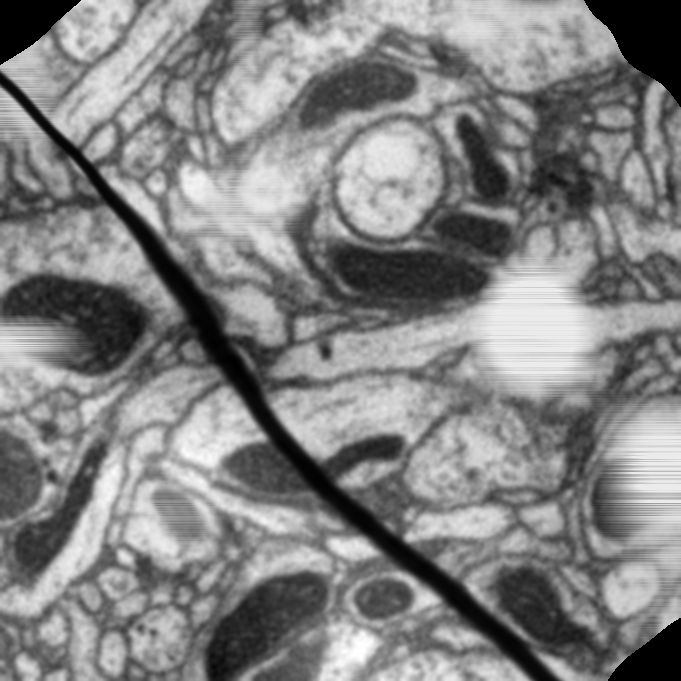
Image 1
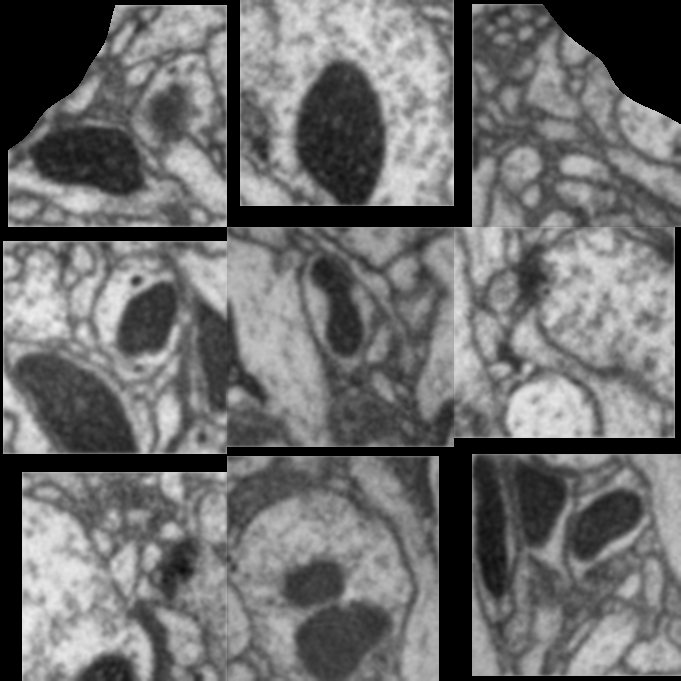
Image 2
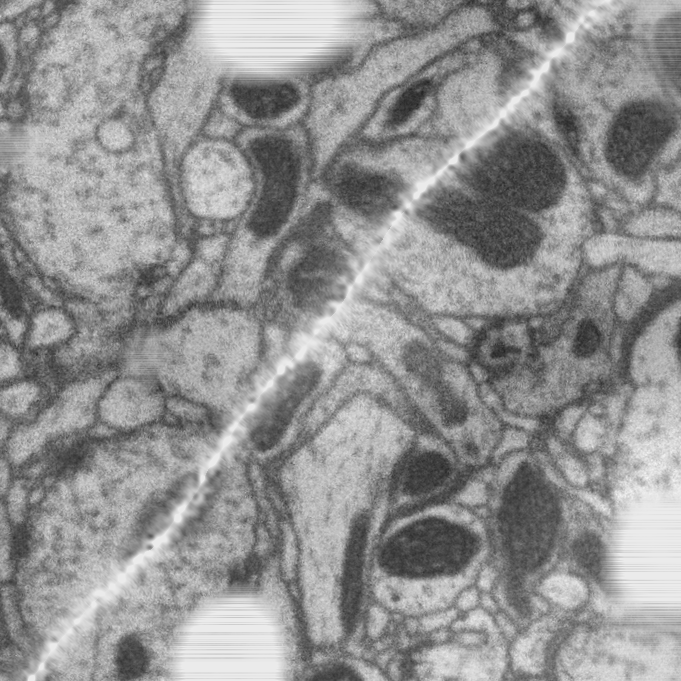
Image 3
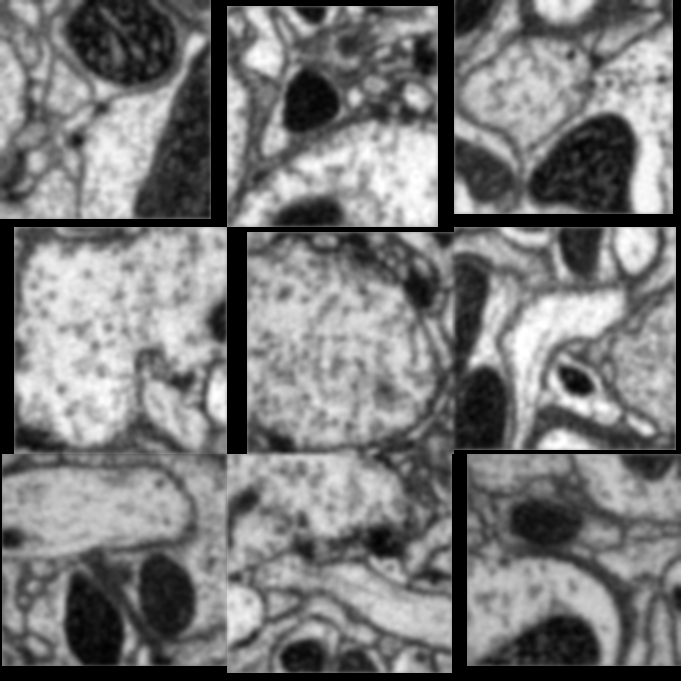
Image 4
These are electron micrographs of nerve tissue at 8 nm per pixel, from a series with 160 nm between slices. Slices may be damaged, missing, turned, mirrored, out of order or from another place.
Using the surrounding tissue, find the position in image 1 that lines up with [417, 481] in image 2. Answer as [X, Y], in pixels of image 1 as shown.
[395, 316]

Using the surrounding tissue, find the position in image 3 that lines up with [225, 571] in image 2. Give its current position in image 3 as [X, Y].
[556, 337]

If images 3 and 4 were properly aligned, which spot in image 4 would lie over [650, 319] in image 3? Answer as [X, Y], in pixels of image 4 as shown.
[579, 585]

